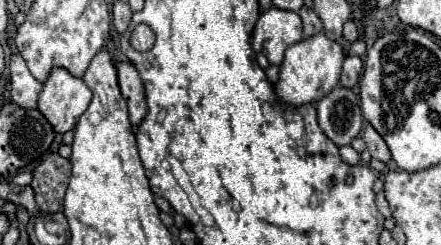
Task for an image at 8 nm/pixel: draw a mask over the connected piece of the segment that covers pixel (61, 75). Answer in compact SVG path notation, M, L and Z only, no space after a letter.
M51 68L39 94L39 110L51 122L55 132L65 134L67 130L73 130L89 102L91 90L83 78L73 76L65 68Z

